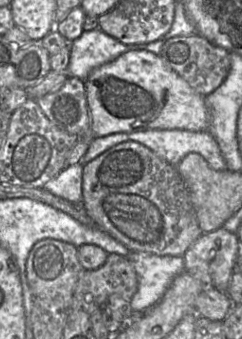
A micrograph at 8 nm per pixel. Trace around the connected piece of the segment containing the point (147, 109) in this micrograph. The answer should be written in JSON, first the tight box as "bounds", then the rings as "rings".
{"bounds":[66,50,209,168],"rings":[[[130,50],[94,69],[85,80],[91,113],[91,133],[82,136],[66,159],[66,168],[81,162],[91,140],[117,132],[182,129],[207,131],[209,111],[205,96],[195,91],[155,53]]]}

